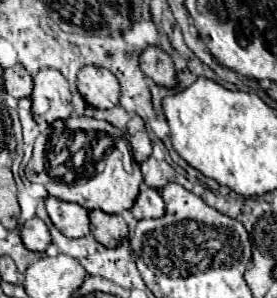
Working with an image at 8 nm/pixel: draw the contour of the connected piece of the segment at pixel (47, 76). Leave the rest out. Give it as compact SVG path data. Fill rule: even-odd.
M43 68L33 76L31 112L37 122L53 124L55 120L65 120L73 114L69 84L59 70Z

